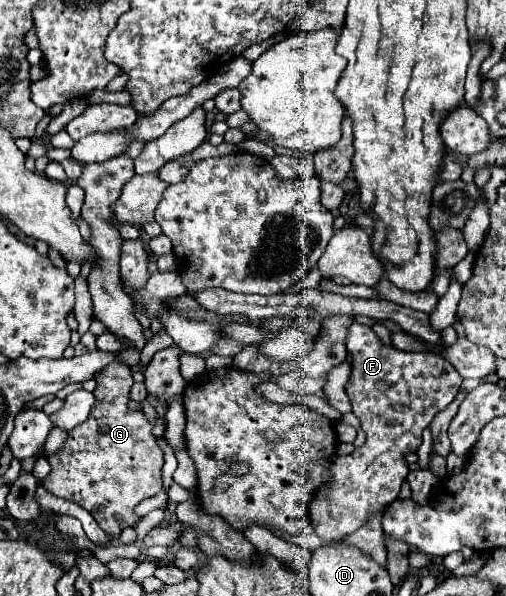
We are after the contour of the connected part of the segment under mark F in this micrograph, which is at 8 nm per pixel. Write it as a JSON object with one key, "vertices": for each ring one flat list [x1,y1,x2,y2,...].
{"vertices":[[359,322,349,326,347,350,351,350,351,376,345,392,367,440,353,454,333,460,333,482,323,486,311,504,311,526,327,542,343,540,359,530,373,512,397,500,399,488,409,474,405,454,421,446,421,432,437,412,453,402,463,382,459,372,441,354,403,352,385,346,369,326]]}

